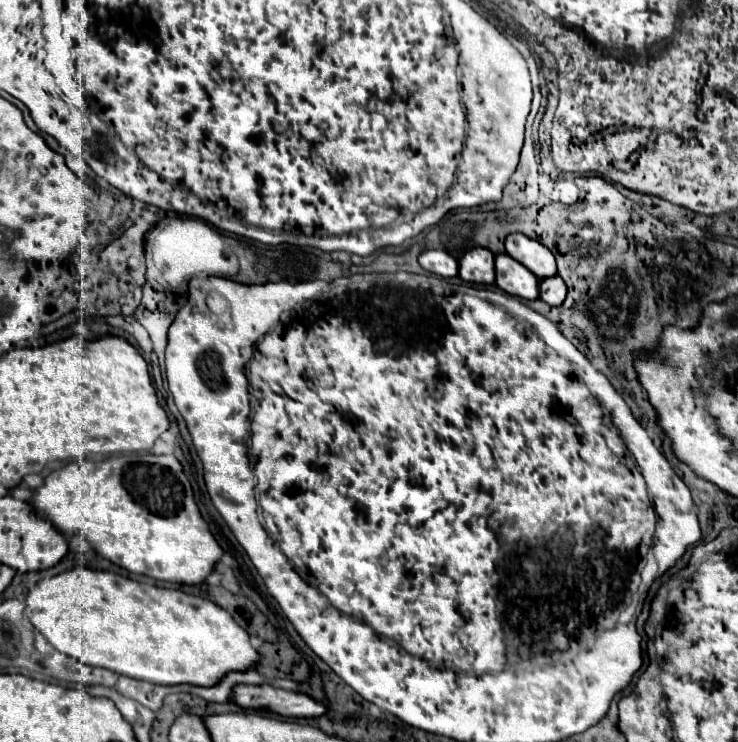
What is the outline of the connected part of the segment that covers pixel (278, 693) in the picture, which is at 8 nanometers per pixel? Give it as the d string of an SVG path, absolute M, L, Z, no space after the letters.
M238 684L232 688L232 702L242 708L266 708L290 718L316 718L326 712L326 708L306 694L278 690L268 684L248 686Z

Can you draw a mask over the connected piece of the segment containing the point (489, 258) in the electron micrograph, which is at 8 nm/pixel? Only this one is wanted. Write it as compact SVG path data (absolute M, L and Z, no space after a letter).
M472 248L460 258L460 278L472 284L494 282L494 254L486 248Z

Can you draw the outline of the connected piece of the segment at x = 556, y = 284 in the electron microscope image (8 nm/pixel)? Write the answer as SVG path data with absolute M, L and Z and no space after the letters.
M550 276L540 280L540 300L550 306L560 306L566 298L566 284L560 276Z

